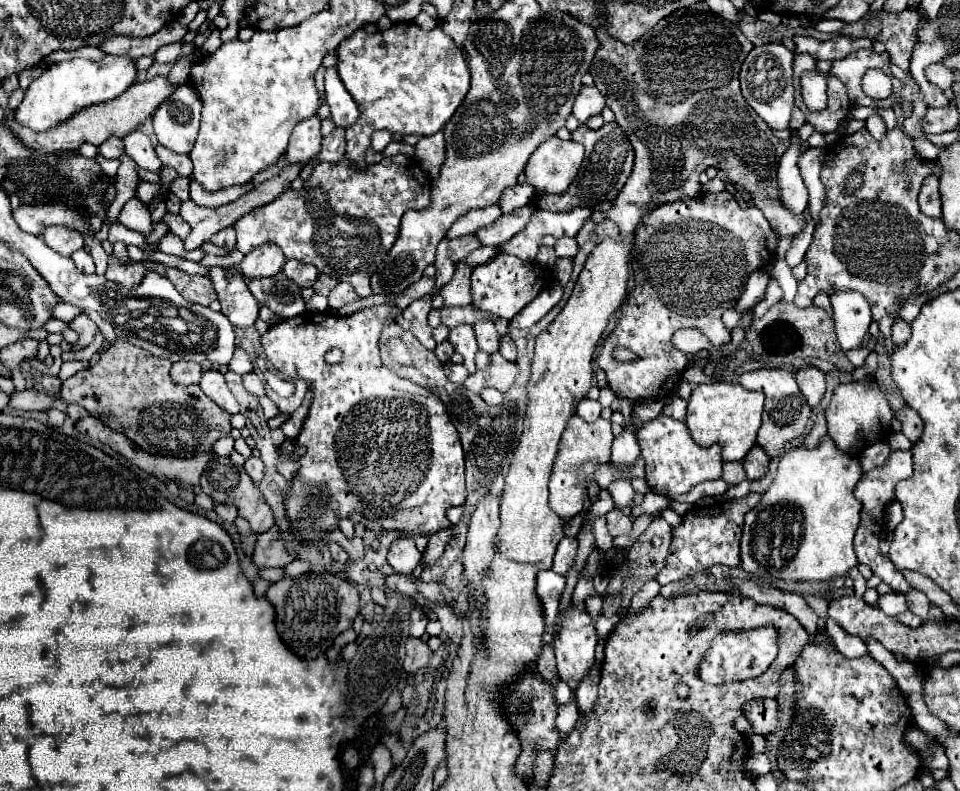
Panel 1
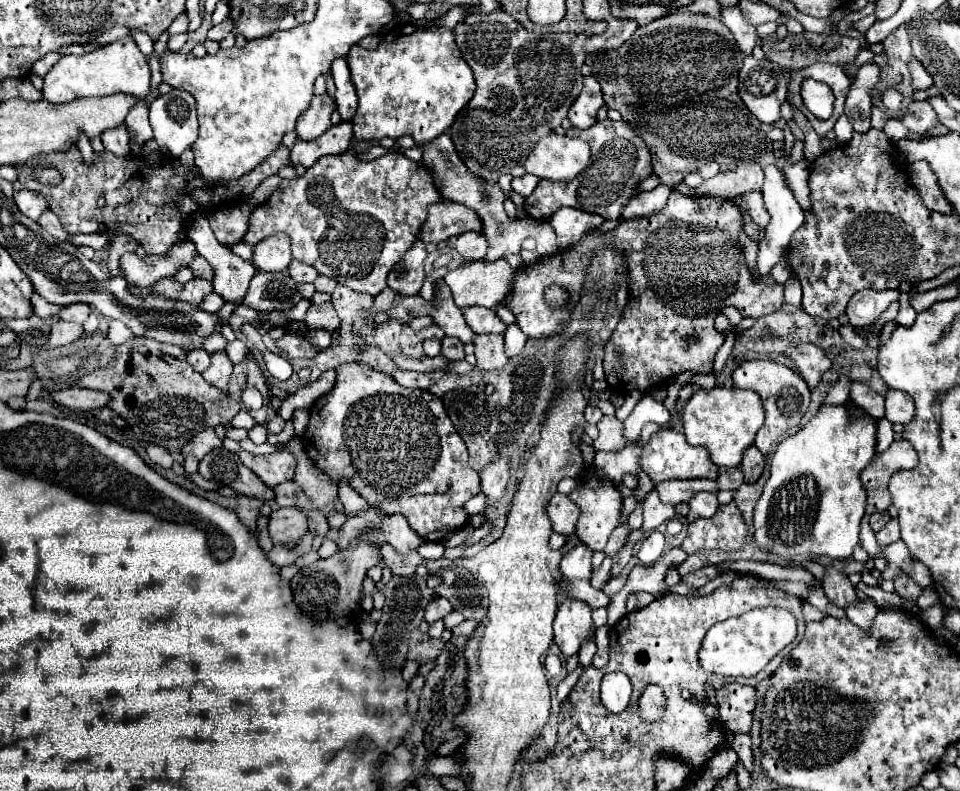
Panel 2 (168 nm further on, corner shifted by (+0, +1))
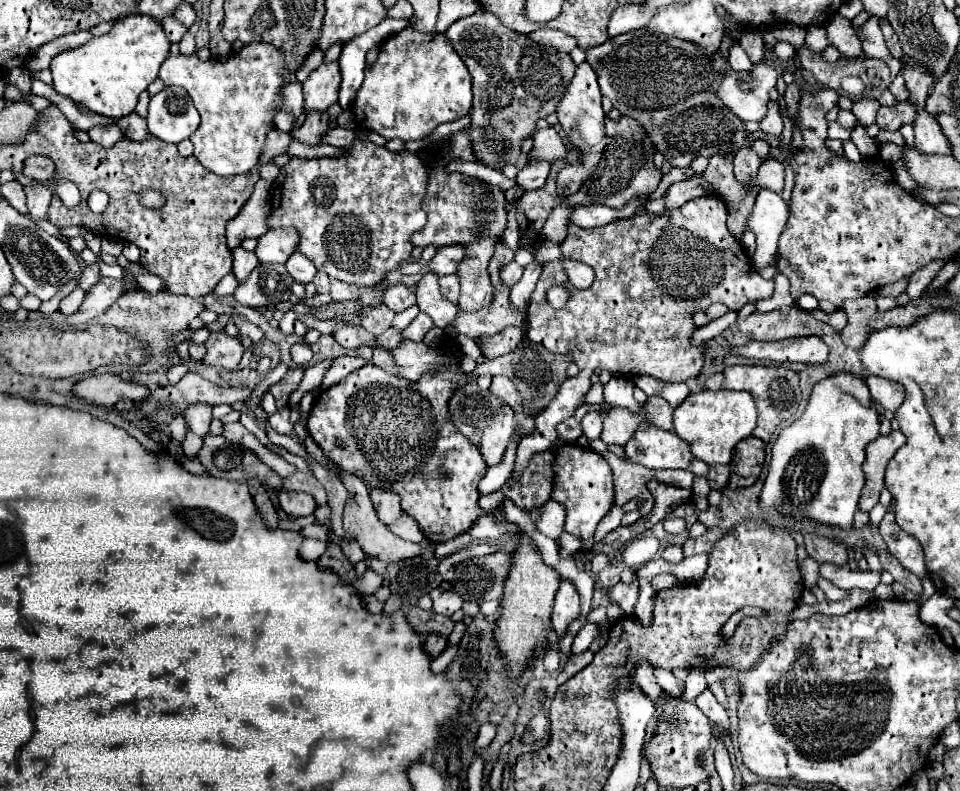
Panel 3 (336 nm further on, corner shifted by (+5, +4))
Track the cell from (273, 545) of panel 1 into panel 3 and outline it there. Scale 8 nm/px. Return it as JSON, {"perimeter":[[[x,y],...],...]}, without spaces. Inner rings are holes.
{"perimeter":[[[279,492],[281,508],[291,516],[309,516],[315,510],[315,502],[305,492]]]}

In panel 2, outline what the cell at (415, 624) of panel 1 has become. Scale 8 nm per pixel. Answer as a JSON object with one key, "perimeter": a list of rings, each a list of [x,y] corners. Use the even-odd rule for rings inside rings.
{"perimeter":[[[436,597],[436,599],[432,599],[430,603],[428,603],[428,607],[426,607],[426,621],[428,623],[434,623],[436,619],[444,619],[448,613],[452,613],[454,611],[454,607],[452,607],[452,603],[448,601],[448,599],[444,599],[444,597]]]}

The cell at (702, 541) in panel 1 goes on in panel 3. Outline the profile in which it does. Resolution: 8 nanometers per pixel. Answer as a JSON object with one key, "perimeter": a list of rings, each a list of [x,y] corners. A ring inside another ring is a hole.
{"perimeter":[[[709,506],[707,512],[701,512],[701,514],[699,514],[699,522],[705,524],[707,530],[719,526],[719,522],[721,522],[721,510],[719,510],[717,506]]]}

